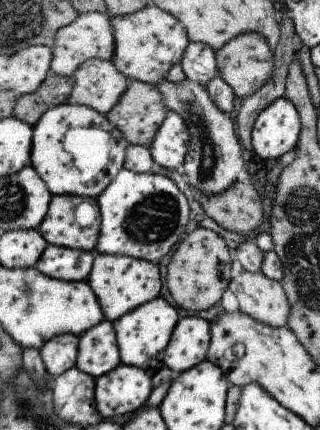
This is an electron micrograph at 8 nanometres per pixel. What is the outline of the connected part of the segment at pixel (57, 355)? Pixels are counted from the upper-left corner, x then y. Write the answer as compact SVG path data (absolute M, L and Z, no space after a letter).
M61 334L42 343L38 349L48 375L55 377L75 366L77 335Z

